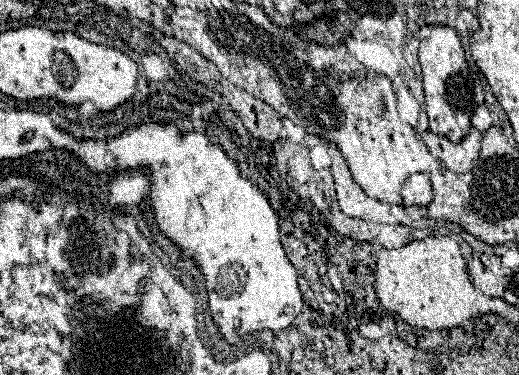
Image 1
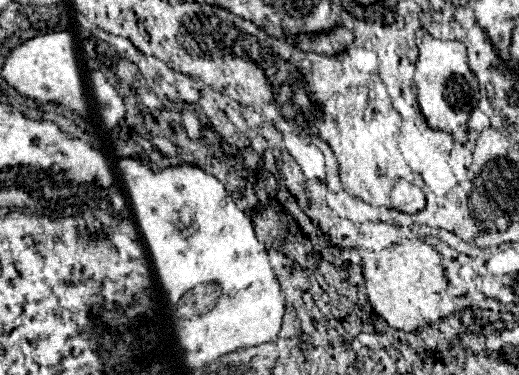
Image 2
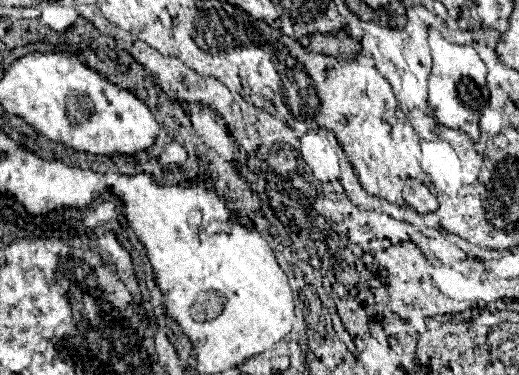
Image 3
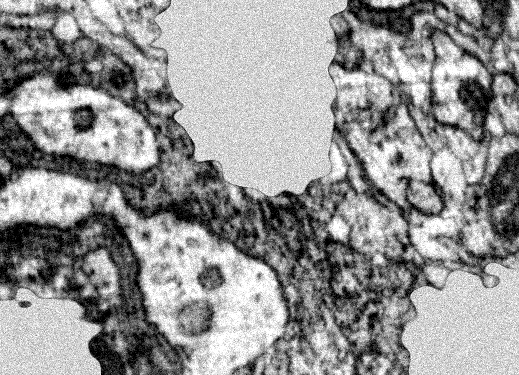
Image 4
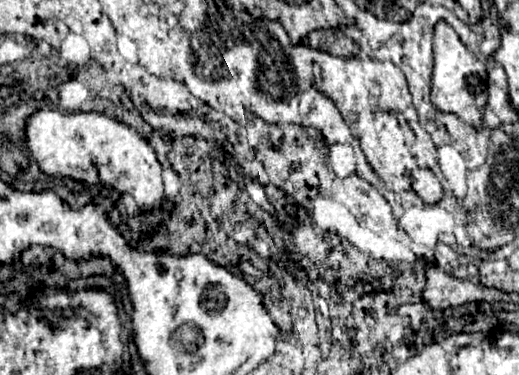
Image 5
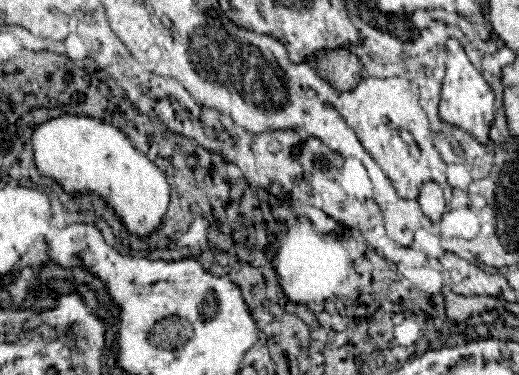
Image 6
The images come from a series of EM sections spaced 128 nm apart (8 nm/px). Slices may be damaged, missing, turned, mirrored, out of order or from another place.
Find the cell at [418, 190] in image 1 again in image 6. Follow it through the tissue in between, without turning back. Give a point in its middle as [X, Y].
[431, 200]

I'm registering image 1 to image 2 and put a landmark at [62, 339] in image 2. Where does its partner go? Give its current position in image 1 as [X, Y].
[44, 344]

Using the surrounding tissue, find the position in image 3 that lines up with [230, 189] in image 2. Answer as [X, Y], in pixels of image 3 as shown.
[241, 186]

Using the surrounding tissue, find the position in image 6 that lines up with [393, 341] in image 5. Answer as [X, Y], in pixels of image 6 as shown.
[397, 354]

